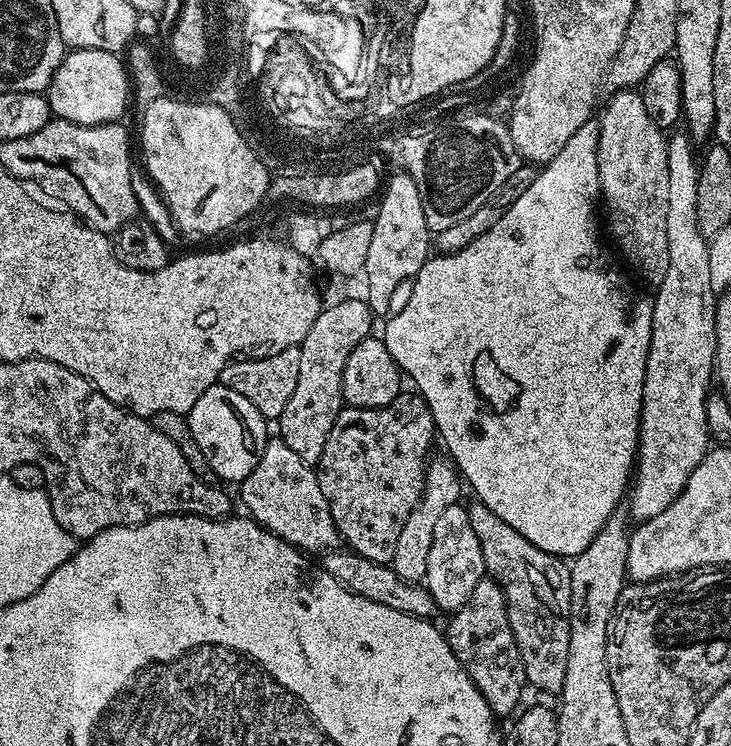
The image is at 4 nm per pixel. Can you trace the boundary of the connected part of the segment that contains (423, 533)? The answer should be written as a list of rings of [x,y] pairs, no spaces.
[[[451,459],[427,461],[424,470],[424,489],[420,495],[418,506],[406,518],[406,526],[402,526],[402,534],[398,534],[398,546],[394,546],[394,558],[390,565],[396,571],[398,578],[413,582],[423,581],[426,574],[426,562],[430,555],[430,546],[434,543],[434,529],[438,517],[444,511],[450,510],[450,506],[461,503],[460,488],[462,489],[462,477],[460,469],[452,463]]]

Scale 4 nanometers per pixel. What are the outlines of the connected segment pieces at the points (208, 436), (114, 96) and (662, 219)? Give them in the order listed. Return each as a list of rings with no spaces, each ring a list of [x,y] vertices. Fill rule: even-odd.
[[[214,383],[186,415],[190,434],[194,434],[194,442],[198,442],[202,454],[206,454],[206,462],[210,462],[210,470],[214,470],[217,481],[242,481],[254,466],[258,466],[258,458],[262,458],[262,450],[270,439],[270,424],[246,398],[242,398],[242,394],[238,394],[238,390]]]
[[[73,48],[58,66],[54,78],[47,86],[46,95],[48,104],[52,107],[52,115],[57,120],[69,120],[82,126],[115,124],[125,119],[124,111],[128,108],[128,100],[130,102],[129,70],[117,53],[93,48]]]
[[[616,90],[611,93],[612,97],[608,100],[608,105],[604,108],[604,113],[599,113],[598,127],[600,130],[600,138],[596,142],[596,161],[598,162],[598,178],[600,179],[600,194],[602,197],[603,207],[608,207],[608,216],[612,219],[612,236],[616,239],[616,244],[620,247],[622,255],[628,259],[628,264],[641,276],[644,280],[649,280],[652,286],[659,286],[662,278],[666,278],[666,266],[670,266],[670,245],[666,243],[666,197],[668,197],[668,169],[666,168],[666,132],[659,124],[655,124],[650,118],[650,114],[646,114],[646,106],[644,105],[644,97],[636,90]]]

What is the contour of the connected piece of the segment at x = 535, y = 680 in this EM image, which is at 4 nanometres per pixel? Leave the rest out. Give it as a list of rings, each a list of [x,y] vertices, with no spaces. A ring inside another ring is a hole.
[[[479,502],[467,505],[470,526],[478,537],[478,546],[482,546],[484,571],[493,580],[500,583],[504,592],[504,601],[508,611],[510,630],[516,639],[520,651],[520,661],[524,667],[524,679],[529,685],[541,688],[544,692],[559,694],[562,682],[566,678],[566,658],[570,654],[570,568],[561,557],[552,556],[546,550],[534,546],[530,538],[518,534],[510,522],[502,522],[494,510]]]

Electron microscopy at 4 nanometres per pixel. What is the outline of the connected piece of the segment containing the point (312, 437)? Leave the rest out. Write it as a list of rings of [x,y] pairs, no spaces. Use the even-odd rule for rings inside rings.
[[[364,298],[336,300],[329,308],[321,307],[314,326],[310,326],[310,334],[298,345],[298,386],[294,386],[294,395],[280,415],[278,436],[310,465],[319,462],[322,450],[326,450],[326,438],[330,438],[330,430],[344,404],[342,370],[346,370],[346,358],[350,358],[350,350],[358,342],[373,335],[372,322],[374,315]]]

